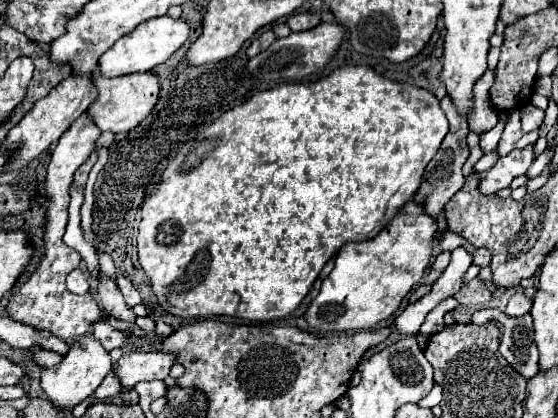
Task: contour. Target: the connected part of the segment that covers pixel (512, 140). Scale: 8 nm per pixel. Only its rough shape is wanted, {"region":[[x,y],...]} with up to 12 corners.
{"region":[[520,108],[509,110],[499,156],[535,144],[539,132],[521,132]]}

